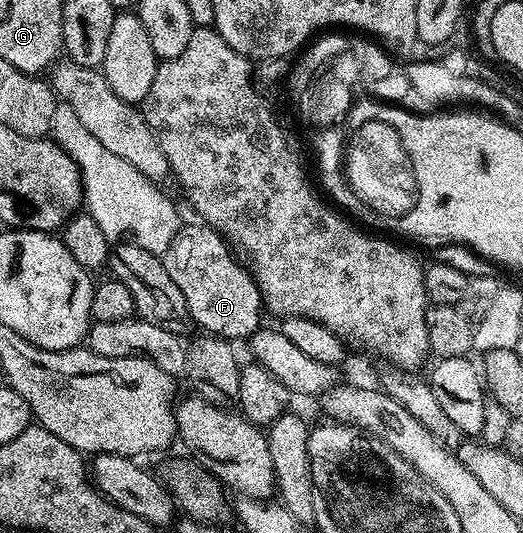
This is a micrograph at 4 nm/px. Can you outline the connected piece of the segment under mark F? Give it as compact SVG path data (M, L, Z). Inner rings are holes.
M183 224L169 244L169 248L161 256L165 264L165 272L169 272L170 278L177 283L181 296L185 296L187 312L192 323L200 326L200 331L216 338L236 340L235 338L250 339L261 326L259 317L265 314L263 305L263 293L257 288L254 275L246 265L243 266L231 255L232 247L226 238L214 230L212 226L198 224L199 226L188 226Z

